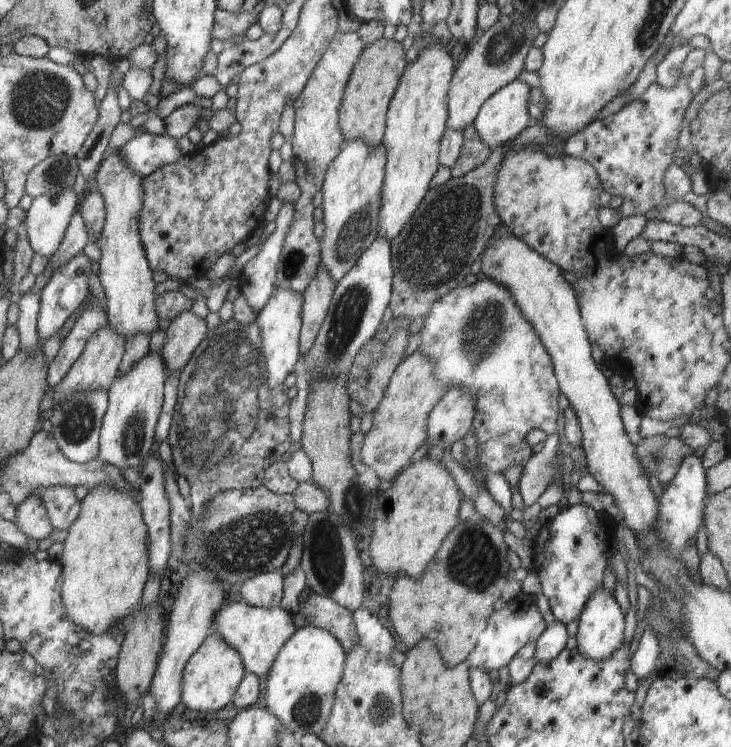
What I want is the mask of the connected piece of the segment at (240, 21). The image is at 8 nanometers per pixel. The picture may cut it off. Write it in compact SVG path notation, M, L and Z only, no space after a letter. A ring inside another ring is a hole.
M217 6L216 10L214 10L212 38L222 40L222 42L230 42L254 23L256 23L254 14L246 13L242 10L238 14L234 14Z

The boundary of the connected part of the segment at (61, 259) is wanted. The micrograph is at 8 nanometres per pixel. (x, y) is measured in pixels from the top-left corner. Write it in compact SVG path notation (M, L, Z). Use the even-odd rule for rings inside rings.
M77 210L70 219L70 224L64 234L64 240L60 244L60 248L50 257L50 266L48 272L50 276L54 276L54 272L64 266L66 262L70 262L76 254L83 252L84 246L88 244L88 232L86 230L86 222L82 218L82 214Z

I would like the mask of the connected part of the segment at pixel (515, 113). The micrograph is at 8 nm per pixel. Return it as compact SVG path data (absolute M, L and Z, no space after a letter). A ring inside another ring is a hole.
M516 79L493 94L480 108L480 112L474 119L474 130L478 132L478 138L490 149L497 145L503 145L514 140L523 130L526 130L534 120L528 112L530 102L530 90L528 84Z

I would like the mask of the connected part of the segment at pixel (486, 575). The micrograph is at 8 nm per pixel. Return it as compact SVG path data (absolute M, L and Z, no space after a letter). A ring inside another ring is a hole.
M480 513L474 514L470 520L459 521L442 542L436 556L431 560L422 578L414 580L406 574L395 576L389 600L389 617L393 622L394 634L412 650L418 642L434 638L440 658L446 668L458 666L468 660L474 652L478 637L487 625L488 617L495 611L494 604L501 597L502 589L506 586L510 563L506 560L508 547L504 542L504 534L496 528L495 524L488 522Z

